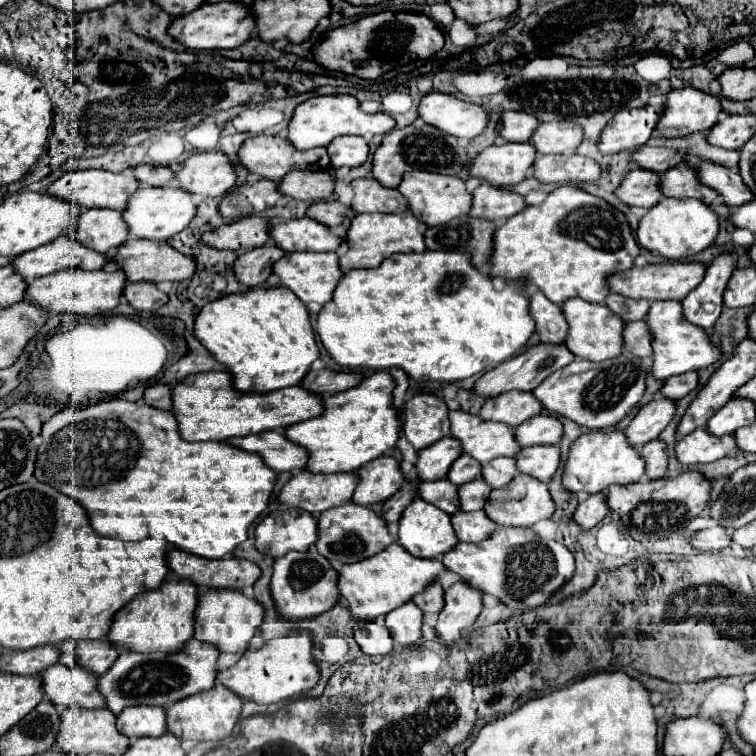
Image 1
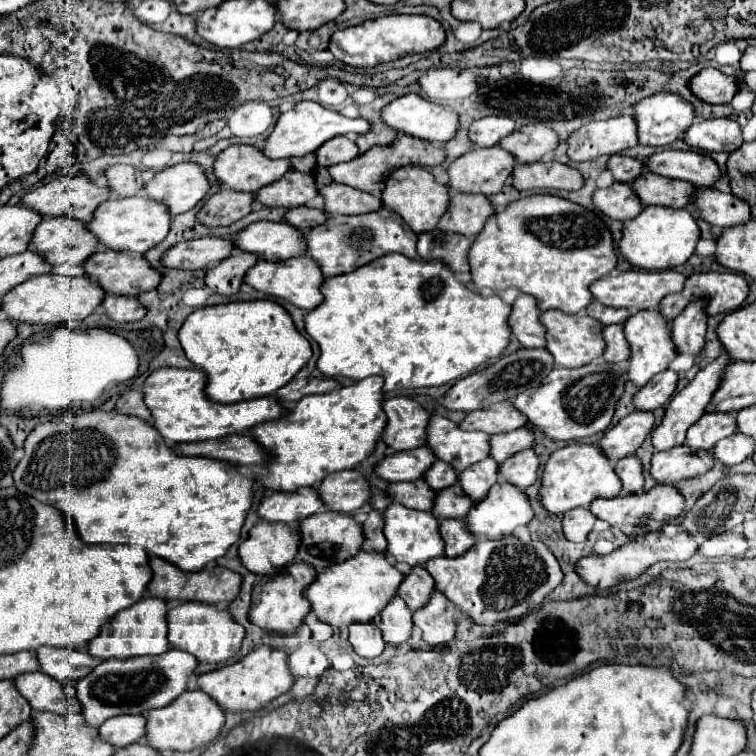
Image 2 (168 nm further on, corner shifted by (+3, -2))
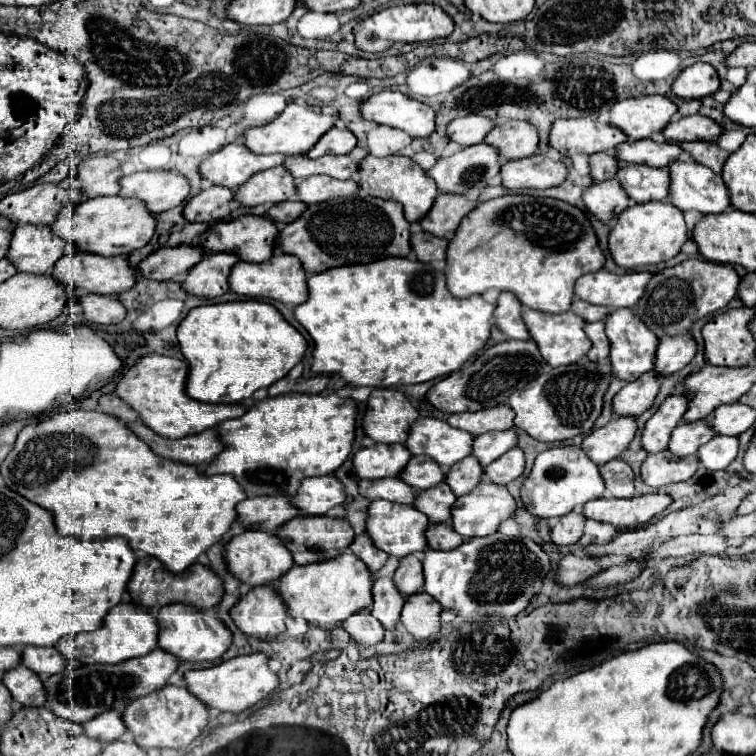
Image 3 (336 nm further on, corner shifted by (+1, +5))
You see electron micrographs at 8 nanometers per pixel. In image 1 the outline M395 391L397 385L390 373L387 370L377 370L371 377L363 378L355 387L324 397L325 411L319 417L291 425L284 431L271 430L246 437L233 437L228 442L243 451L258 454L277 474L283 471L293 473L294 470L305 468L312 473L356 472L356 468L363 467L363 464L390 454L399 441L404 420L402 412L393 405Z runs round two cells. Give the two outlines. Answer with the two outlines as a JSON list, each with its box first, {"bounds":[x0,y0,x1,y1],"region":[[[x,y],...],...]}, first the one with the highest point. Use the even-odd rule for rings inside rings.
[{"bounds":[284,370,404,473],"region":[[[377,370],[371,377],[363,378],[355,387],[324,397],[325,411],[319,417],[286,427],[284,435],[300,445],[300,448],[307,449],[309,461],[306,469],[312,473],[356,472],[356,468],[363,467],[363,464],[390,454],[399,441],[404,420],[402,412],[393,405],[395,391],[397,385],[390,373],[387,370]]]},{"bounds":[228,430,309,472],"region":[[[271,430],[246,437],[228,439],[234,447],[258,454],[272,471],[294,472],[305,469],[309,461],[307,449],[287,439],[283,431]]]}]

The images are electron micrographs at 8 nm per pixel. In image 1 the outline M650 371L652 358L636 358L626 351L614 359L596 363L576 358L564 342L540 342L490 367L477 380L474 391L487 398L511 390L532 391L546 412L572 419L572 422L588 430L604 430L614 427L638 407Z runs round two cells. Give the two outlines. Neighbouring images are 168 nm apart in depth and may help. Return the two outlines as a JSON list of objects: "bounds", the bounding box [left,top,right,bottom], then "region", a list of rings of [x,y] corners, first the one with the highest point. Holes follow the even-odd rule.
[{"bounds":[474,343,576,397],"region":[[[544,343],[529,348],[525,348],[517,356],[510,357],[506,361],[490,367],[486,370],[481,378],[477,380],[474,386],[474,391],[485,397],[495,397],[511,390],[519,391],[534,391],[541,382],[544,381],[553,372],[563,369],[566,365],[571,364],[576,359],[576,356],[567,349],[565,343]]]},{"bounds":[532,351,652,430],"region":[[[626,351],[614,359],[606,359],[599,363],[576,358],[571,364],[549,375],[532,393],[543,404],[546,412],[559,418],[572,419],[572,422],[588,430],[604,430],[614,427],[616,423],[625,419],[632,409],[638,407],[645,393],[646,377],[650,371],[652,371],[652,358],[636,358]]]}]

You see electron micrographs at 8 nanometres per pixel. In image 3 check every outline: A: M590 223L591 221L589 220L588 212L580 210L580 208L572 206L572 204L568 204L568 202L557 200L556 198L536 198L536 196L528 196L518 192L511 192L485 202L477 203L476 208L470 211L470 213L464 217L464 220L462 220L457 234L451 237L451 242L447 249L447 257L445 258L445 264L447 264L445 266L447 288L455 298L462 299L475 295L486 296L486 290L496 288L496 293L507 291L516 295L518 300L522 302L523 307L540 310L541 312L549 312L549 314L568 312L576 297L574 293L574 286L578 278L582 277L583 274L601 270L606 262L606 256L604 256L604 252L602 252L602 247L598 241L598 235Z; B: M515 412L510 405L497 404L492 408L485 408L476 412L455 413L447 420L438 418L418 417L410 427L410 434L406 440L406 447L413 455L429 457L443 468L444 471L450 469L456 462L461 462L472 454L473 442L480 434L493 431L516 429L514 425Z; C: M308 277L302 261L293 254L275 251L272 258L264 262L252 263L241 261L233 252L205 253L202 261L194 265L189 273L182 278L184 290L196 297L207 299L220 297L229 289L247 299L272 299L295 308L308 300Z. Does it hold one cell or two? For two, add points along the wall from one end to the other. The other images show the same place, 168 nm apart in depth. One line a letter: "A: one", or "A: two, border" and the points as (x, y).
A: one
B: two, border (448, 420), (454, 427), (465, 429), (477, 436)
C: two, border (241, 261), (229, 272), (228, 283), (230, 288)

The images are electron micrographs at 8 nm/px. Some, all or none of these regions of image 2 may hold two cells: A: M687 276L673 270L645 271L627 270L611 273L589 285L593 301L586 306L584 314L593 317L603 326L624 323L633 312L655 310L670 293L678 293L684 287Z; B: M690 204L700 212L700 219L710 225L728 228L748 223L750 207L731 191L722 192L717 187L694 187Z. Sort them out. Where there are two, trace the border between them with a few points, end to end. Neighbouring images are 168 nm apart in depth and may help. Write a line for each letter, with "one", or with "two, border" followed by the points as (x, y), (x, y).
A: two, border (593, 300), (598, 300), (602, 304), (612, 307), (627, 308), (631, 312)
B: one

